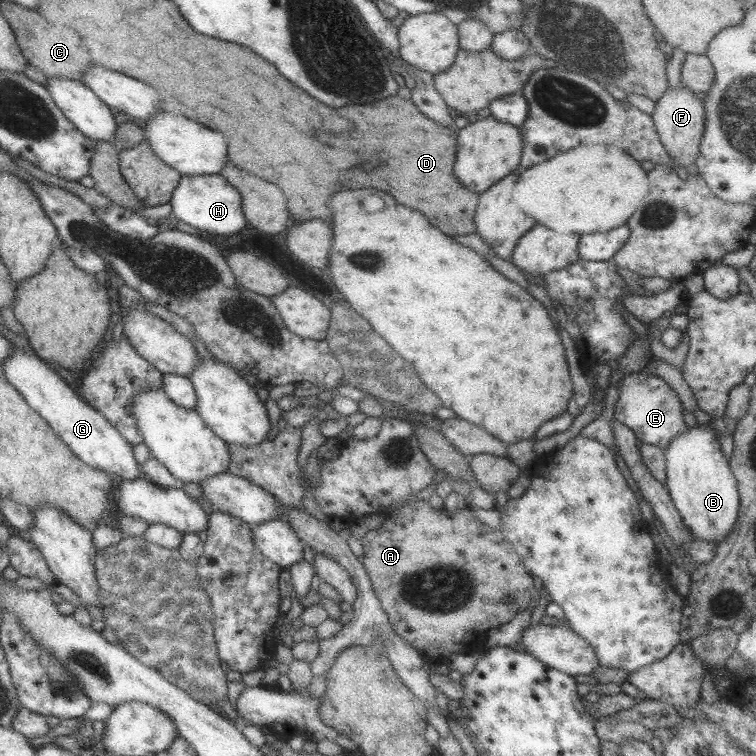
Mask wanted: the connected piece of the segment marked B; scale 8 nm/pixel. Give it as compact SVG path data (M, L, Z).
M710 424L707 426L694 425L688 427L687 433L674 436L664 451L666 464L665 486L668 496L674 504L682 523L689 529L691 536L705 542L719 545L725 540L732 526L736 524L740 500L738 499L737 484L733 473L730 471L728 460L721 453L718 433L713 431Z

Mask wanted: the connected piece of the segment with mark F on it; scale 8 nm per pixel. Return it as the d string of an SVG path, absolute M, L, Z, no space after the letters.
M668 88L654 104L652 118L656 133L665 152L672 158L672 164L683 168L691 166L696 161L699 143L704 127L704 110L702 100L695 97L695 92L688 88Z

